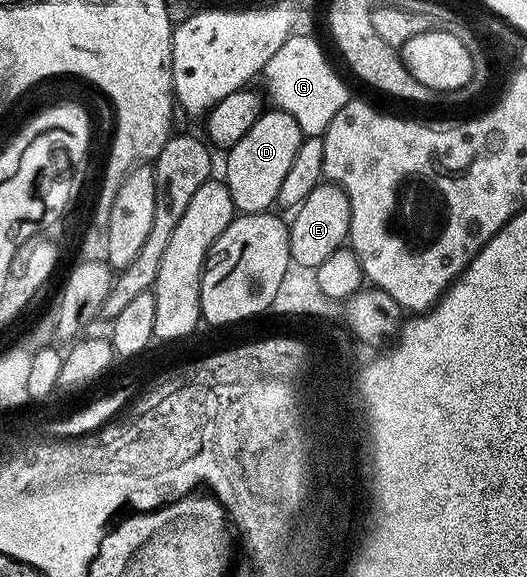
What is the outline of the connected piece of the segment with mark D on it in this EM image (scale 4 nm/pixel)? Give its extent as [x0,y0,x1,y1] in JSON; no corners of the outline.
[223,109,302,215]

